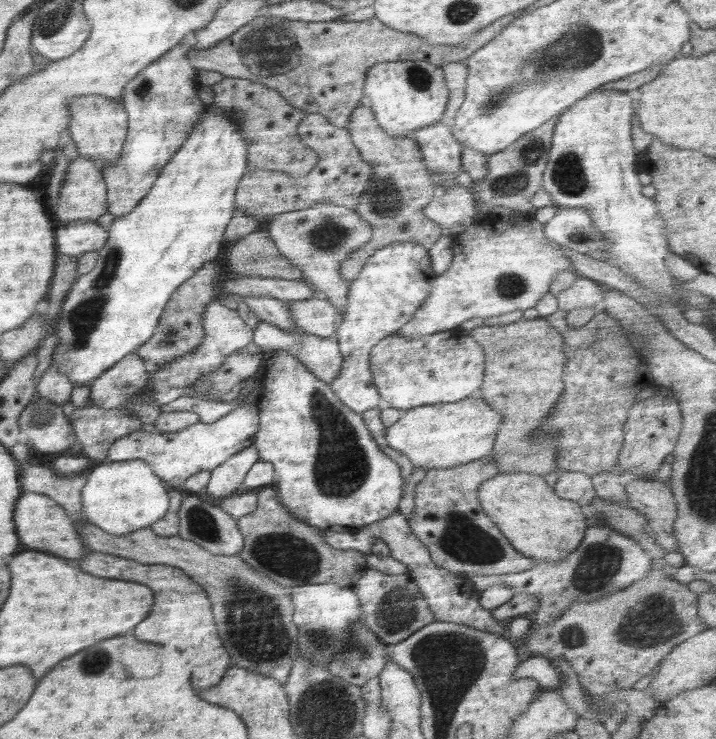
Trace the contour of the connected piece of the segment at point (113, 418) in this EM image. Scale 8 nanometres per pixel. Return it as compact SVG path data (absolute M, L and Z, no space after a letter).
M91 402L86 407L74 408L74 412L68 416L68 421L70 421L72 432L77 437L76 442L82 444L82 452L96 462L105 462L108 449L114 441L136 432L142 427L142 420L132 417L129 409L104 409L92 405Z

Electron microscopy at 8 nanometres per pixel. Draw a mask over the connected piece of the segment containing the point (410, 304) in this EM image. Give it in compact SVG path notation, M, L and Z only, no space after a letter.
M404 242L380 248L370 260L366 260L360 274L352 281L346 312L342 314L340 326L335 328L334 333L342 353L341 374L329 388L353 412L362 414L384 405L370 371L370 349L384 337L396 333L412 318L416 309L430 295L434 277L436 274L428 254L414 242Z

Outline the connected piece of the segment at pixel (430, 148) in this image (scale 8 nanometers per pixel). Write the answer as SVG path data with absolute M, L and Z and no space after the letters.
M438 121L432 126L420 128L410 134L424 154L427 172L439 175L444 182L460 177L462 145L458 142L445 122Z

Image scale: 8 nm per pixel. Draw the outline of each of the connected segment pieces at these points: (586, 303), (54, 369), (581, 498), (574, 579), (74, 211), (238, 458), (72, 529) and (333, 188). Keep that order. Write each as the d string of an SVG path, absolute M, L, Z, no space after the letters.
M579 276L556 297L559 310L567 312L578 307L600 308L604 294L598 283L591 278Z
M52 364L52 366L46 368L36 389L39 392L38 396L47 399L55 406L62 407L71 402L72 384L68 381L68 378L60 374L58 364Z
M565 471L559 475L553 491L564 500L572 500L584 508L597 497L592 479L584 472Z
M594 521L590 522L587 527L580 546L572 554L568 554L564 560L560 560L560 562L554 562L553 564L550 564L550 562L537 562L537 564L534 564L527 571L496 576L473 576L470 579L479 593L488 588L492 583L504 583L504 585L512 587L518 594L532 594L539 602L538 608L532 613L535 617L533 618L531 627L544 627L546 623L556 621L564 611L568 610L568 607L572 606L572 603L592 602L639 581L640 578L650 573L651 563L650 556L638 545L636 539L632 539L632 537L628 537L624 533L618 533L616 529L612 529L612 527L604 525L604 523L596 523Z
M78 156L70 162L67 176L60 186L58 204L54 207L58 224L64 225L78 220L96 221L102 214L108 213L107 186L103 172L98 170L90 159Z
M254 445L234 453L228 460L210 471L208 484L202 494L207 500L218 503L238 492L248 470L258 460L257 449Z
M24 492L18 498L16 505L13 519L22 550L32 548L32 550L50 552L62 558L86 556L86 550L82 550L84 539L80 538L80 533L76 531L75 522L52 497L35 492Z
M318 113L304 116L296 131L300 141L318 153L316 166L301 177L291 177L286 172L270 169L245 173L236 187L237 213L265 220L284 212L301 211L318 203L334 203L356 210L360 196L371 186L374 166L360 158L361 152L352 143L350 133L345 128L330 124L325 116Z

